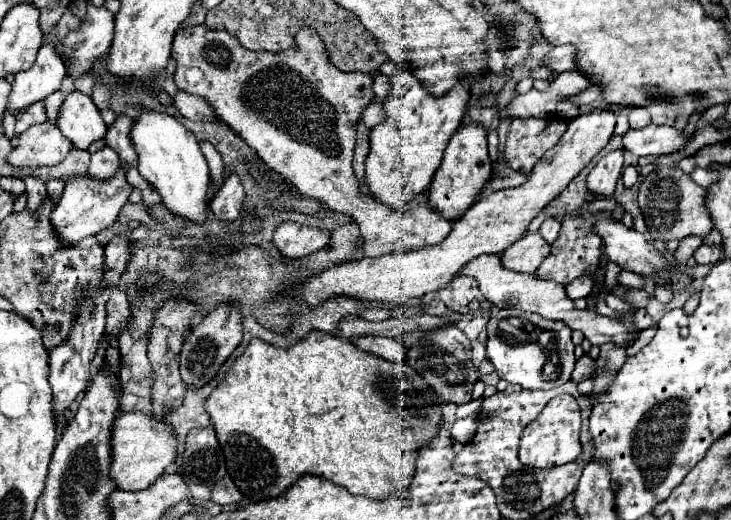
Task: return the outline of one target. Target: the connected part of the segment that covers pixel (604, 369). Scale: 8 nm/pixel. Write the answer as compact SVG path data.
M612 342L604 344L604 346L600 348L600 356L598 356L598 360L596 360L596 368L598 368L598 374L600 374L600 376L592 378L594 384L596 384L596 390L598 390L600 386L610 384L612 378L616 376L618 368L622 368L624 362L626 362L626 348L616 346L616 344L612 344Z

